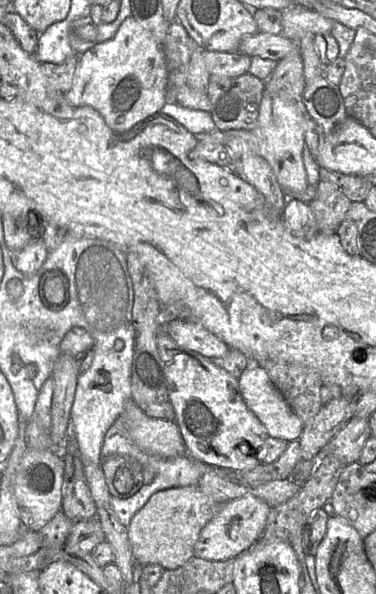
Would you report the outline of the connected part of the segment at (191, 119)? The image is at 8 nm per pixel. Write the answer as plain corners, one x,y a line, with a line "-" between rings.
166,103
159,113
171,117
196,136
217,129
210,112
207,111
189,109
177,103

